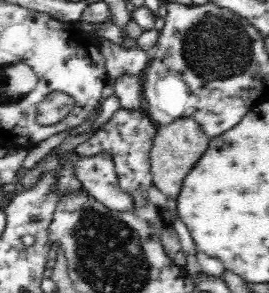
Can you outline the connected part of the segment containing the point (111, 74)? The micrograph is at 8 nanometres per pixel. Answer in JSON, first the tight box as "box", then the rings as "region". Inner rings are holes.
{"box":[98,38,150,85],"region":[[[104,38],[99,39],[98,47],[106,66],[108,83],[111,85],[121,74],[139,74],[149,60],[150,51],[139,47],[125,49]]]}

